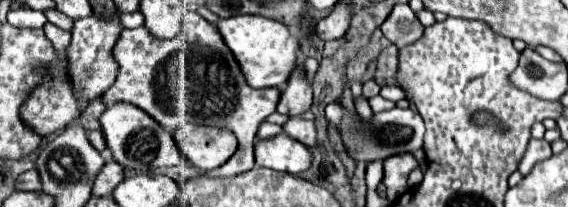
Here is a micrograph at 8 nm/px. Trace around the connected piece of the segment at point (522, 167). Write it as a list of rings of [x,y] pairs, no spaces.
[[[532,138],[532,140],[528,142],[528,148],[526,148],[526,152],[524,152],[520,164],[518,164],[520,174],[522,174],[522,176],[528,174],[536,162],[546,160],[546,158],[550,158],[550,156],[552,156],[550,144],[548,144],[546,140],[534,140],[534,138]]]

